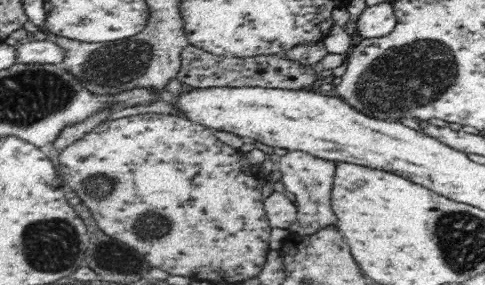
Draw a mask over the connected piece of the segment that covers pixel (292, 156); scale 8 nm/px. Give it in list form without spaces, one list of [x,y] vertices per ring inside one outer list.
[[[289,151],[285,155],[280,156],[276,169],[282,174],[281,181],[286,191],[296,196],[295,207],[297,208],[297,219],[289,229],[290,233],[307,236],[321,231],[324,227],[337,226],[337,218],[331,209],[331,192],[336,164],[337,162],[326,161],[303,151]]]

